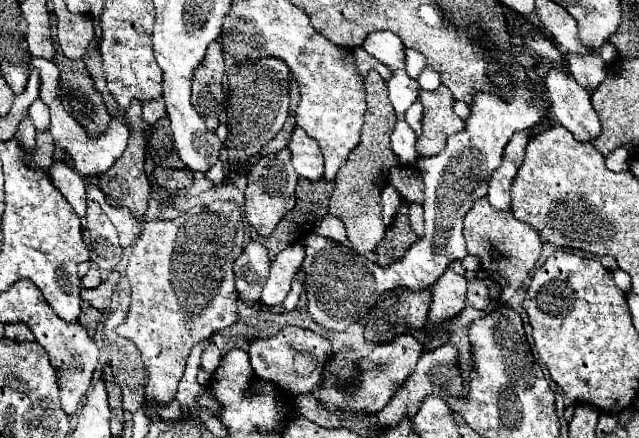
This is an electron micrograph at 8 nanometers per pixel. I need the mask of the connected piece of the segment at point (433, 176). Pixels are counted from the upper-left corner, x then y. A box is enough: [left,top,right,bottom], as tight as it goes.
[304,70,548,330]

